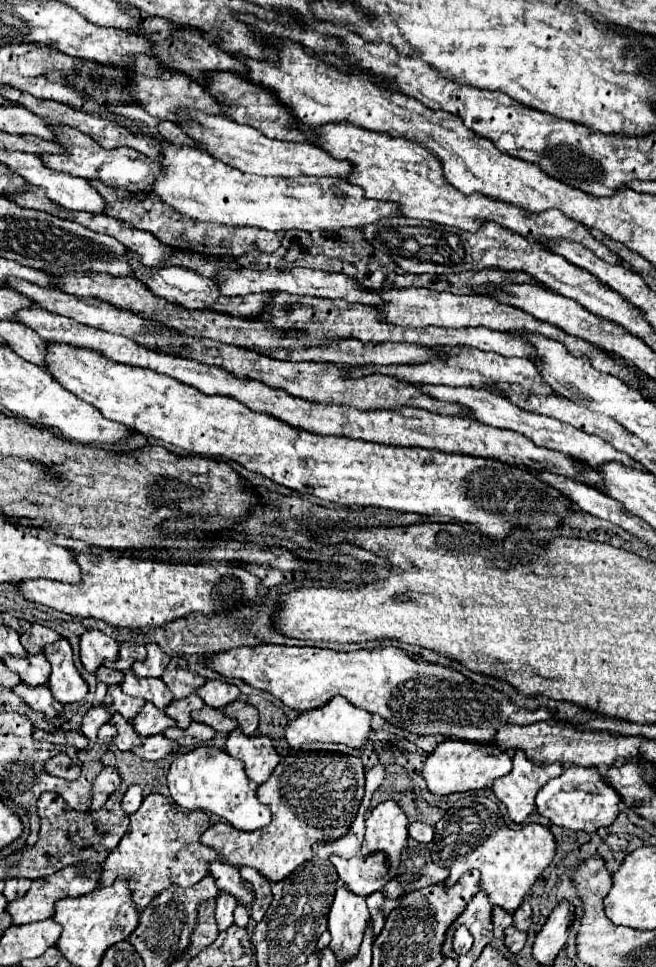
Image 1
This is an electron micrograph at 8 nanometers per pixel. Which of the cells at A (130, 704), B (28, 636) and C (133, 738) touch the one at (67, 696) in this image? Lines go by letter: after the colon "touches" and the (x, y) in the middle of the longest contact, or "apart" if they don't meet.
A: apart
B: touches (51, 642)
C: apart

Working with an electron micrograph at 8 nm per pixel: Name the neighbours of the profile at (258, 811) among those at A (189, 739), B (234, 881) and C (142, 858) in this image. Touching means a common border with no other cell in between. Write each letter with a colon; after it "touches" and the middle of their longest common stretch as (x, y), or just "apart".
A: touches (192, 747)
B: apart
C: touches (187, 809)

